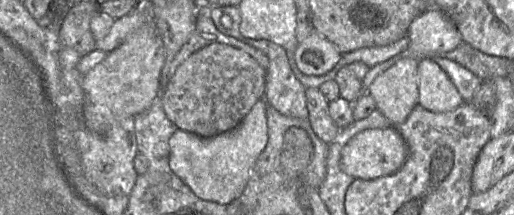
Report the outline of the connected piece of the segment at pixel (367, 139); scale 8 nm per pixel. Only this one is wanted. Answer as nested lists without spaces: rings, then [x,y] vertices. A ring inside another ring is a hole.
[[[396,127],[367,129],[354,135],[342,148],[343,170],[356,178],[377,178],[397,172],[408,158],[408,147]]]

